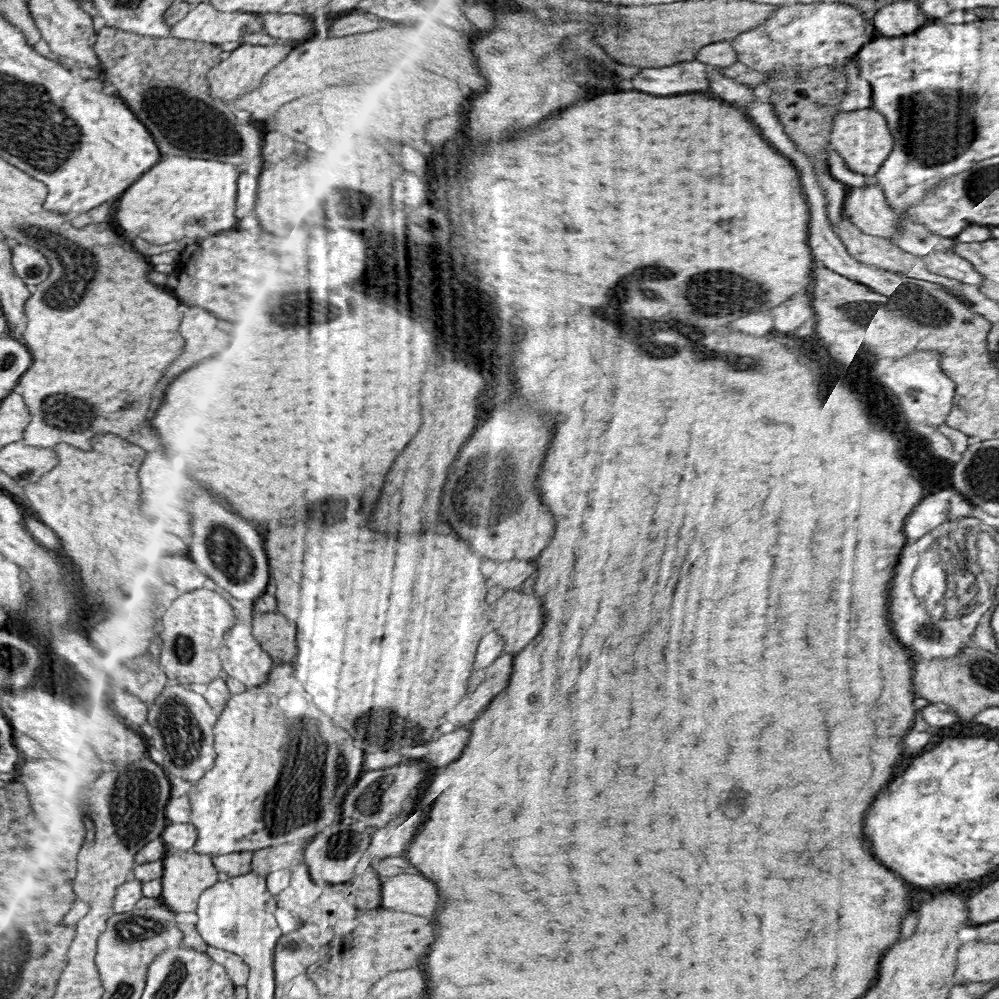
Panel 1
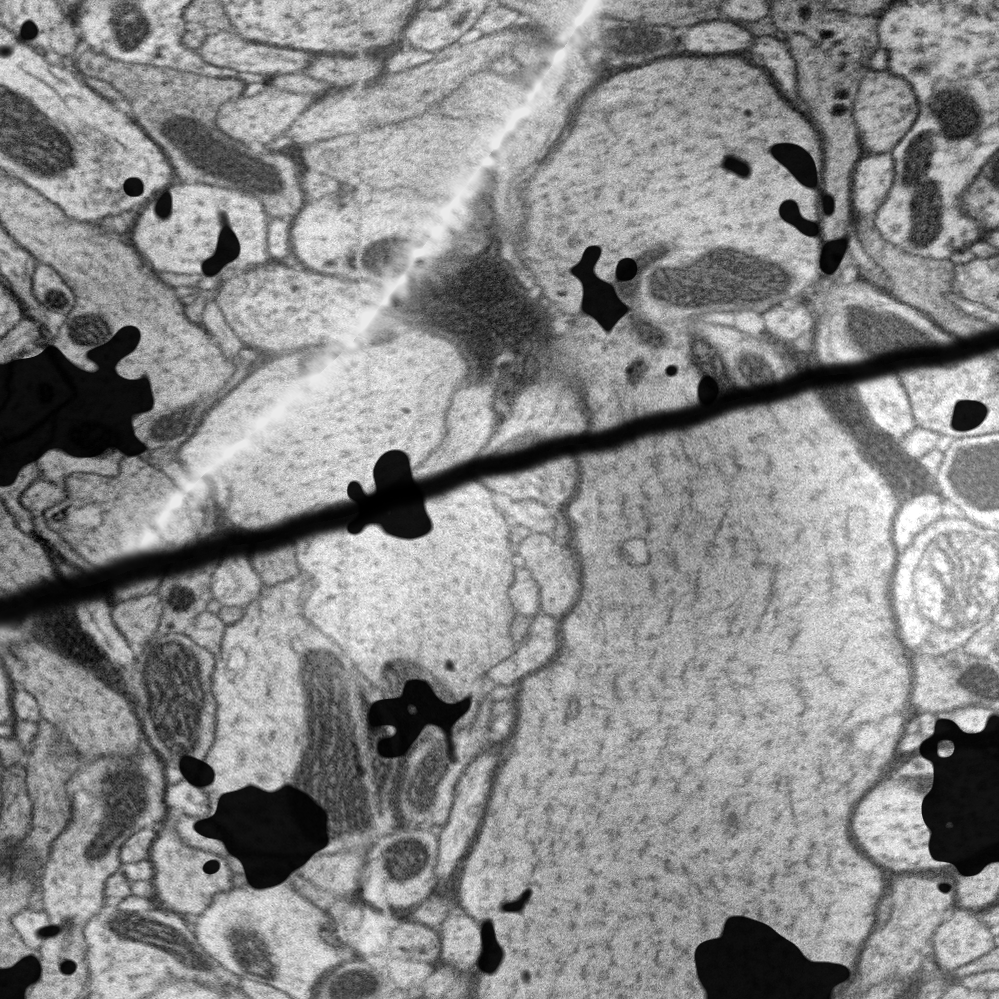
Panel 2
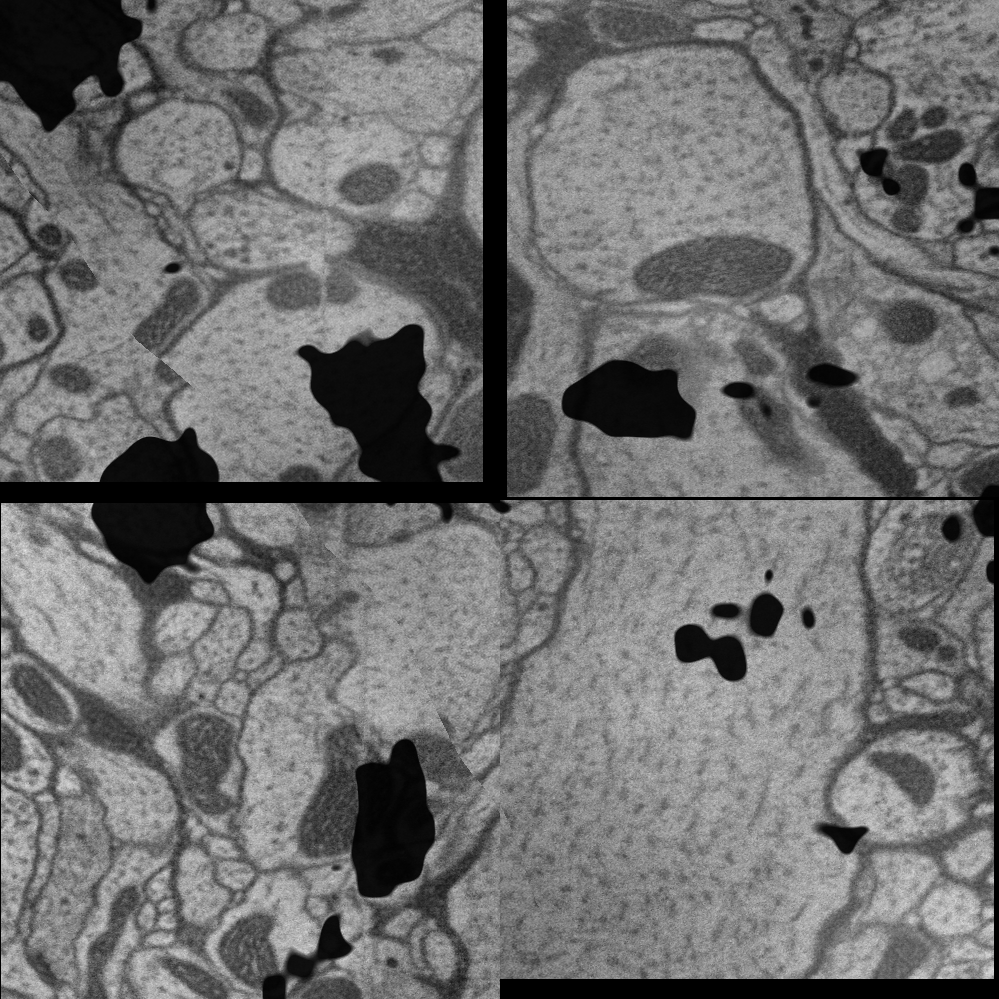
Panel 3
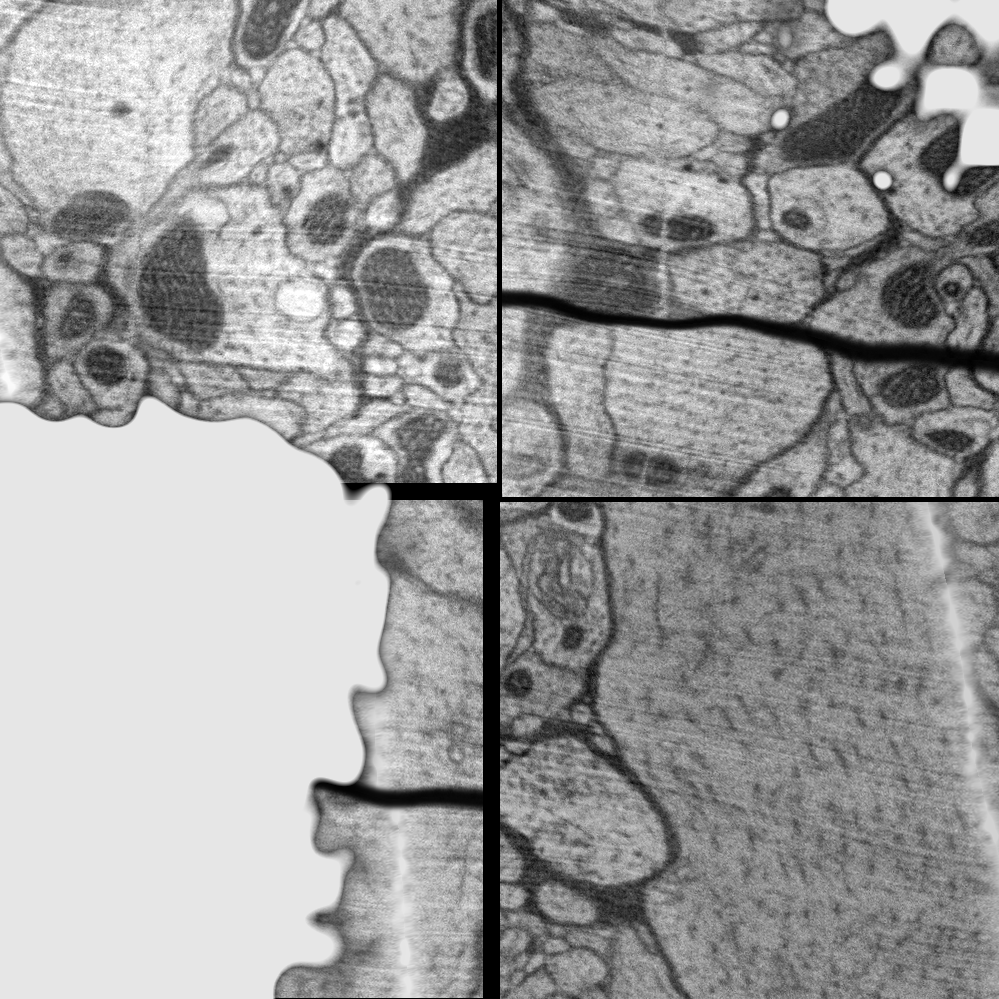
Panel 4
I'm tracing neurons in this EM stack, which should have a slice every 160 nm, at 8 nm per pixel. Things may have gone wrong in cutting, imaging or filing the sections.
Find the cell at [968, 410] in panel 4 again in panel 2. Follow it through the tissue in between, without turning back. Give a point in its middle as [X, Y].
[41, 495]

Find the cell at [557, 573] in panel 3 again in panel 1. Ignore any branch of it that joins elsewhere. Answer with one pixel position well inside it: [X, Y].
[520, 618]

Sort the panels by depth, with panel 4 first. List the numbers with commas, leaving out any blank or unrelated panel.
4, 1, 2, 3

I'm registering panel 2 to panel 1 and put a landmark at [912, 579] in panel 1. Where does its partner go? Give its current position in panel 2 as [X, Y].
[907, 594]

